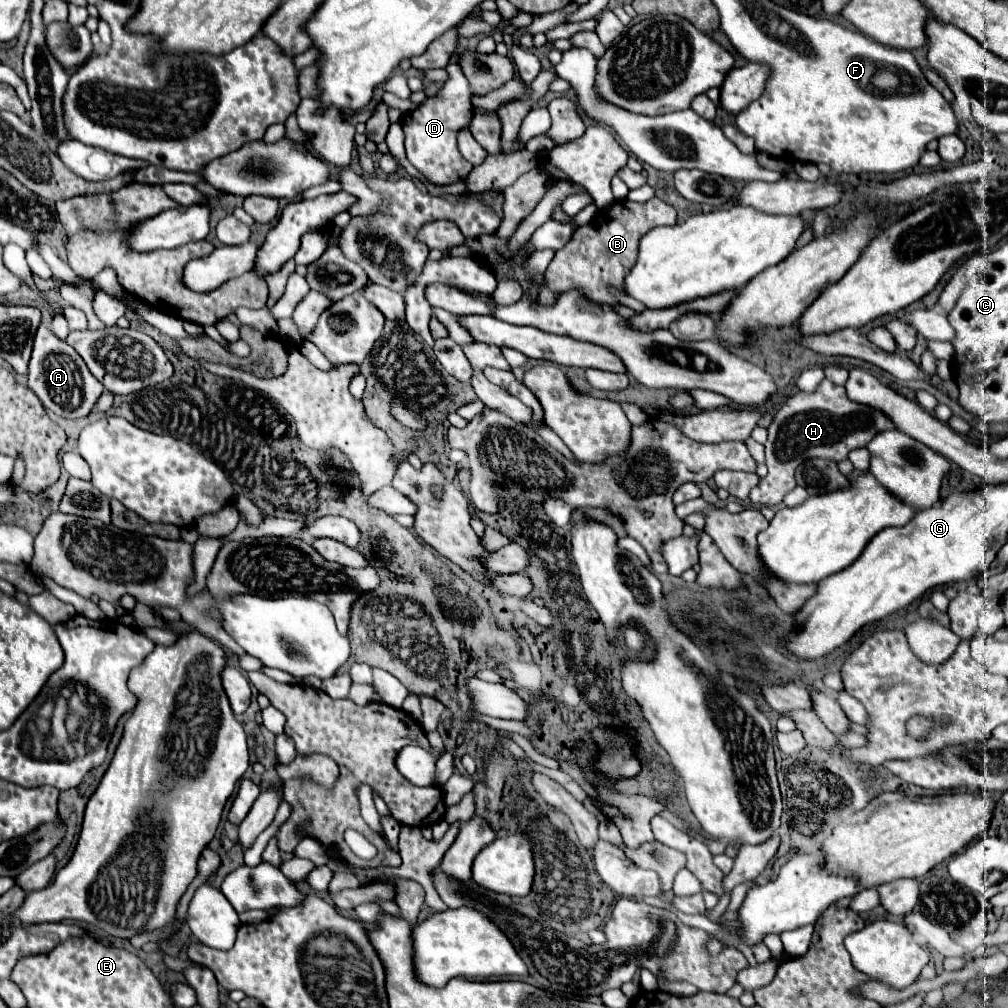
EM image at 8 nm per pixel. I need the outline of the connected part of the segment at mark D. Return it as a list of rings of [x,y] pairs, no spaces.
[[[456,60],[446,66],[450,72],[448,82],[438,90],[434,98],[426,98],[422,106],[414,112],[402,116],[402,128],[406,134],[406,156],[408,160],[432,182],[432,184],[454,184],[466,180],[472,170],[472,164],[460,156],[456,146],[456,134],[470,124],[470,84],[462,74],[462,68]]]

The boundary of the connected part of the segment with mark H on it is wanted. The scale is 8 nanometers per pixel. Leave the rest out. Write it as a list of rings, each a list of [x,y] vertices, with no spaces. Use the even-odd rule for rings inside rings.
[[[822,380],[814,394],[796,392],[786,400],[786,404],[776,412],[770,428],[766,448],[768,474],[758,486],[750,490],[750,500],[760,506],[782,504],[786,492],[796,486],[794,470],[808,458],[824,458],[840,462],[854,448],[864,448],[878,432],[892,430],[894,424],[878,412],[876,408],[856,404],[848,400],[844,386],[836,386],[830,380]]]

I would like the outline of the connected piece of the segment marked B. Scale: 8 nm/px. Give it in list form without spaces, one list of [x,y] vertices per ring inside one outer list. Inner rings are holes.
[[[658,198],[642,204],[618,200],[610,208],[600,210],[588,226],[578,228],[576,238],[556,252],[546,270],[546,288],[542,290],[540,300],[550,304],[558,294],[570,288],[582,288],[590,300],[618,304],[618,300],[610,294],[610,288],[618,288],[622,292],[622,280],[638,258],[638,236],[644,236],[650,228],[672,224],[676,224],[676,210]]]

